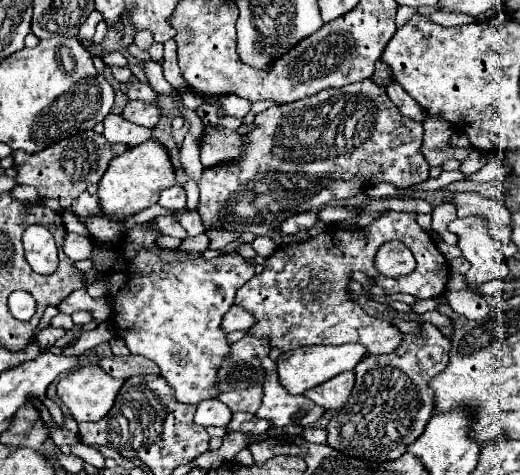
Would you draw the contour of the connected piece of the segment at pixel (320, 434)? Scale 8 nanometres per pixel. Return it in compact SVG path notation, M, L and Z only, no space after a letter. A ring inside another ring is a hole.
M310 426L310 428L304 430L302 436L304 436L306 440L310 440L310 442L318 442L318 444L320 444L320 442L326 442L326 434L328 434L328 432L326 432L324 428L314 428L314 426Z

